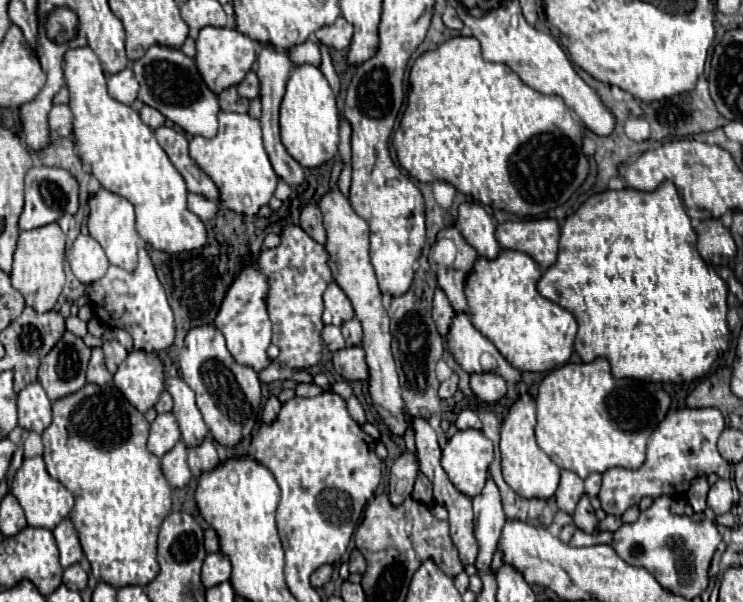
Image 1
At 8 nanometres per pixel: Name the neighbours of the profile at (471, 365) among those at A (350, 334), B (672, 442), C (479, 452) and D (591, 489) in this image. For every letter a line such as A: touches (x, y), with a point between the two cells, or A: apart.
A: apart
B: apart
C: apart
D: apart

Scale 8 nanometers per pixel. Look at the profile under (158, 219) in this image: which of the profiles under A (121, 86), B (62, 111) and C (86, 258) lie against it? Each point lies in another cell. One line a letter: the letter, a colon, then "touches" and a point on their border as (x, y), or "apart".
A: touches (113, 97)
B: touches (72, 119)
C: apart

